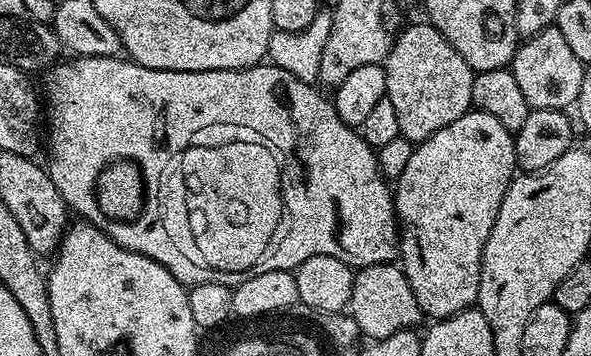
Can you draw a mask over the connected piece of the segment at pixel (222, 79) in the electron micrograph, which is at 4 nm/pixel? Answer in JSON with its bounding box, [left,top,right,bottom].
[44,56,396,283]

